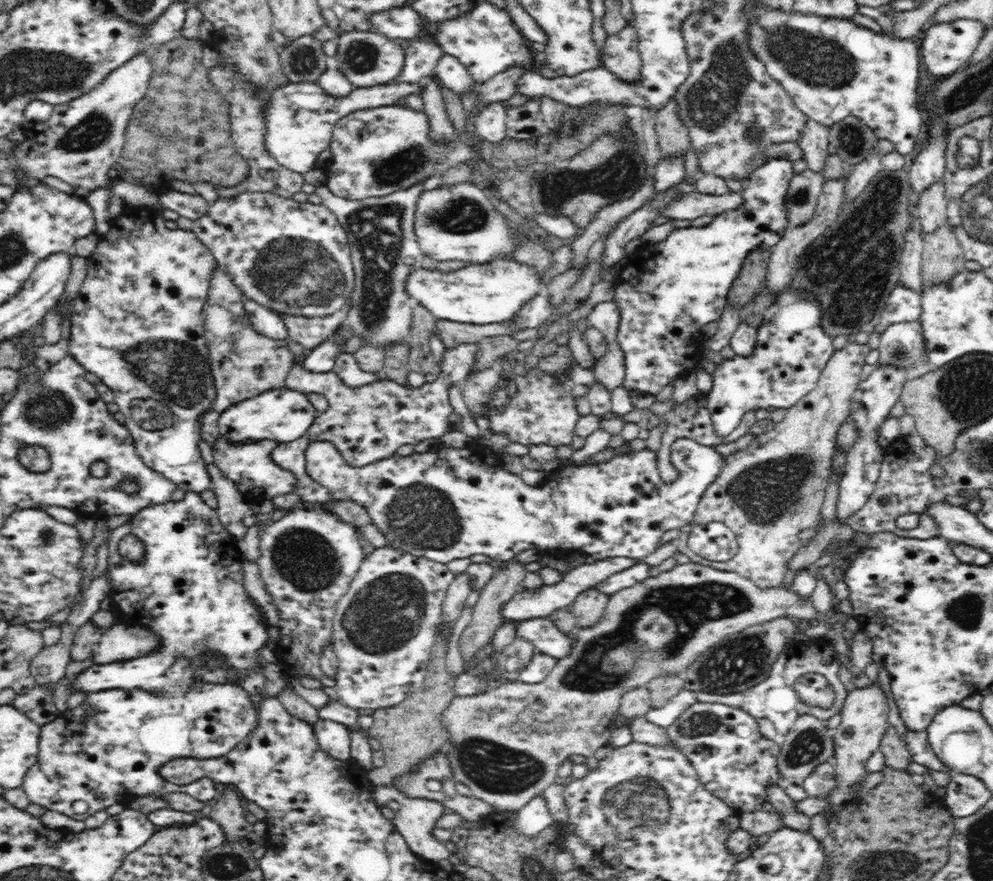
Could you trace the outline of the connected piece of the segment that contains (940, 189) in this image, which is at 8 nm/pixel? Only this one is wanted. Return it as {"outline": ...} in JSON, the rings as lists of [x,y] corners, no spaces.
{"outline":[[[937,181],[919,195],[916,202],[920,211],[920,224],[925,235],[933,234],[947,223],[946,185]]]}

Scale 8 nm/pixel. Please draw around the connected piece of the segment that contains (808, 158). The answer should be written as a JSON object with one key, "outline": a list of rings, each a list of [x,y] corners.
{"outline":[[[808,119],[797,143],[803,151],[807,168],[821,174],[824,171],[826,158],[829,156],[827,149],[830,145],[829,127]]]}

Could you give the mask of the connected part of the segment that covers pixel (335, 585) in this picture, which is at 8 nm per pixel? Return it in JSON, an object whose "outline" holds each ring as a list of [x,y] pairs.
{"outline":[[[294,508],[287,511],[278,521],[267,521],[267,527],[260,536],[260,558],[256,563],[266,590],[271,594],[279,611],[280,636],[275,652],[288,678],[312,677],[320,680],[324,675],[320,667],[320,655],[326,645],[332,644],[335,606],[342,595],[346,594],[365,557],[356,527],[342,521],[327,508],[326,511],[318,512]]]}

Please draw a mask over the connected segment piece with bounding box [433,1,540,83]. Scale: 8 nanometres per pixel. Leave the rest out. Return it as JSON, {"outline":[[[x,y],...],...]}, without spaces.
{"outline":[[[481,1],[470,12],[438,23],[433,30],[433,40],[446,54],[456,57],[464,64],[476,83],[486,82],[508,68],[530,71],[540,62],[508,12],[489,2]]]}

